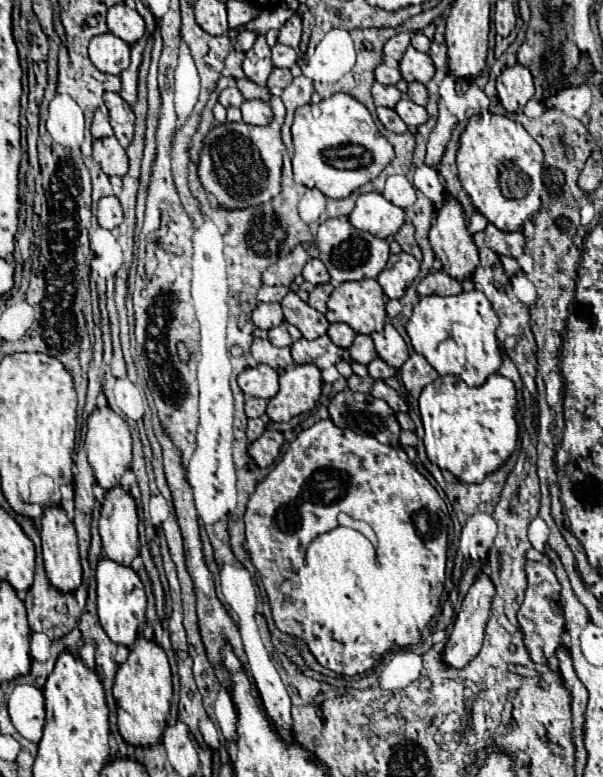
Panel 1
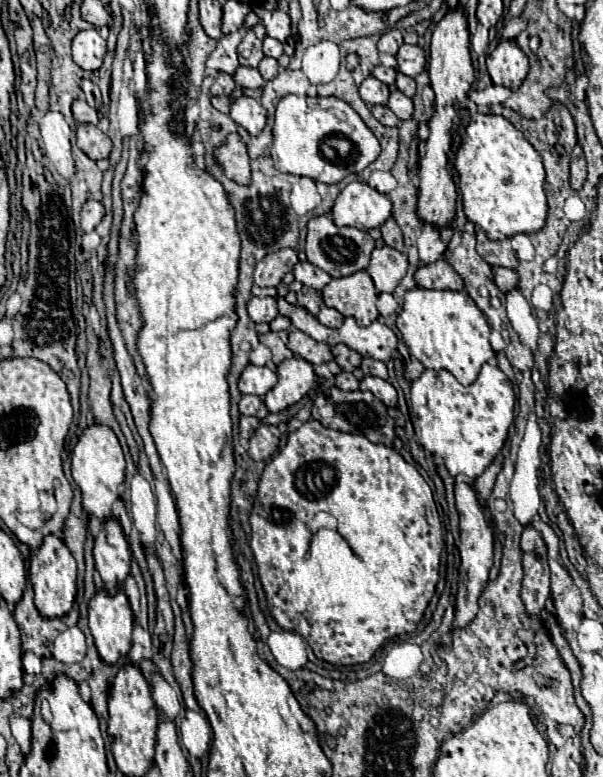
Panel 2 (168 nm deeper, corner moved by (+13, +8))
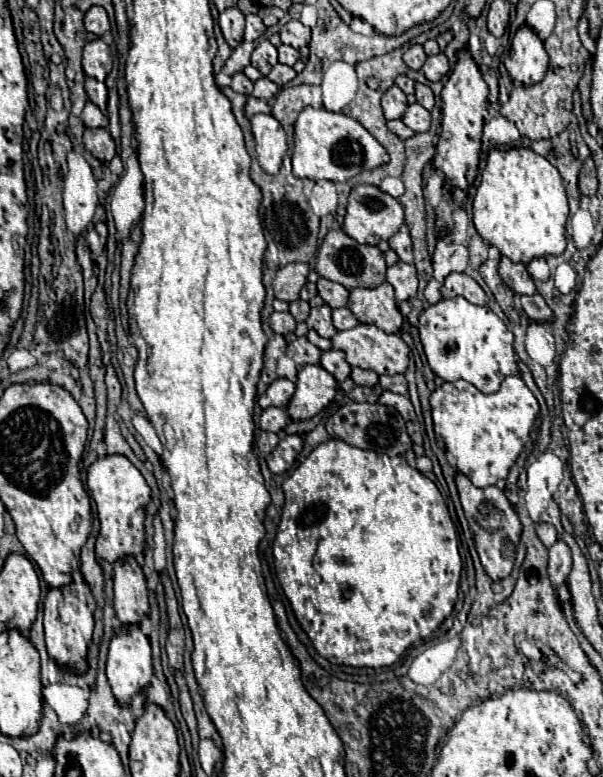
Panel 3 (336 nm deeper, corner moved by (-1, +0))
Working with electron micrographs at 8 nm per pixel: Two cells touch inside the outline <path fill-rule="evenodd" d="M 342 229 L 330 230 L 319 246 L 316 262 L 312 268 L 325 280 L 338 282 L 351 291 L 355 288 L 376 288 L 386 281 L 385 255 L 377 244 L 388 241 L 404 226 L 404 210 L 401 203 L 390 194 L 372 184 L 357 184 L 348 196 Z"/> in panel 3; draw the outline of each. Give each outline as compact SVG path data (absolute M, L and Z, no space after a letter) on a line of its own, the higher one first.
M357 184L351 189L346 211L343 232L359 244L377 246L381 240L388 241L404 226L404 210L401 203L372 184Z
M343 229L330 230L324 237L323 243L319 246L316 262L319 266L312 268L325 280L338 282L341 286L351 291L355 288L376 288L386 281L386 260L385 255L377 248L367 244L359 244L353 238L349 238Z

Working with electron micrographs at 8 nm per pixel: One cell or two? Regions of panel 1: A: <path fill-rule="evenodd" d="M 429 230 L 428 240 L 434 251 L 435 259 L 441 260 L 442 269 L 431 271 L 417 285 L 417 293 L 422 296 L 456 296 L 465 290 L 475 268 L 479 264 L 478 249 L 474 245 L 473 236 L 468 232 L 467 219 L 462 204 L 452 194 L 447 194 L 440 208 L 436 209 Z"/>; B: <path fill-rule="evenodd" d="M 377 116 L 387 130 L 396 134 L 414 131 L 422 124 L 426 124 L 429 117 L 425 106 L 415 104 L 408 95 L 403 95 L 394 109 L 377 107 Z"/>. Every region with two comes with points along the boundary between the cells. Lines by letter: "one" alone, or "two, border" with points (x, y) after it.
A: two, border (440, 269), (456, 277), (464, 284)
B: two, border (392, 109), (401, 119), (409, 129)

